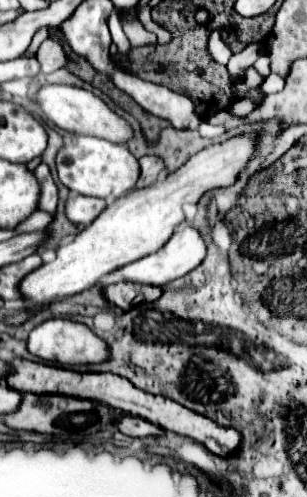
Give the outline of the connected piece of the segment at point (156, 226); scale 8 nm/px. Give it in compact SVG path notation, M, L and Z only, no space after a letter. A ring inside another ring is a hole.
M256 132L238 134L224 142L210 144L164 180L120 196L72 242L62 244L56 252L56 260L40 266L22 280L20 290L24 298L34 306L42 306L54 296L80 294L92 288L102 276L114 272L118 266L126 266L146 254L156 252L170 240L176 226L184 222L184 204L198 204L206 192L232 186L252 160L256 144Z

